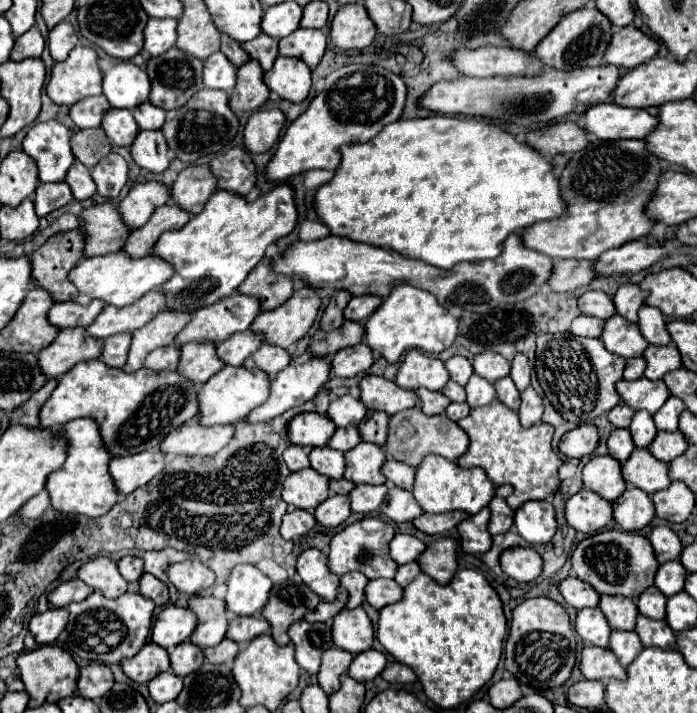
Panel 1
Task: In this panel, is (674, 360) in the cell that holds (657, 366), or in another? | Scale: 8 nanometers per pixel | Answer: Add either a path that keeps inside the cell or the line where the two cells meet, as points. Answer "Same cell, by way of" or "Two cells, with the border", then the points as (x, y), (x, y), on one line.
Same cell, by way of (665, 362)

